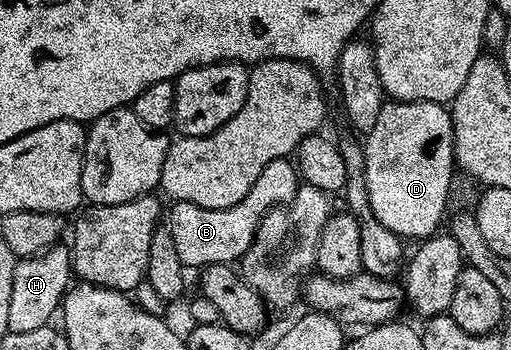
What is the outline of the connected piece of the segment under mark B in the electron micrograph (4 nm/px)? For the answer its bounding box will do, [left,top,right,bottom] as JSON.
[166,158,302,270]

